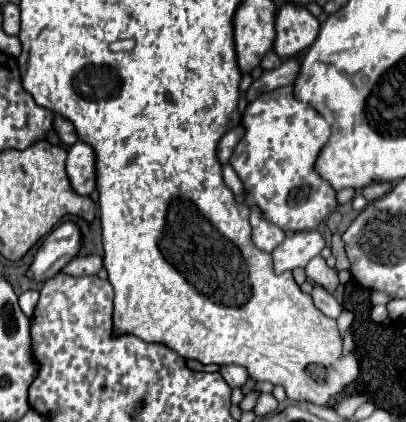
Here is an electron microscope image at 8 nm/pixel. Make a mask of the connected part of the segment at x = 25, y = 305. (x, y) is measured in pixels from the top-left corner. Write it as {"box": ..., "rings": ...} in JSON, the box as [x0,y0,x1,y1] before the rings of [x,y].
{"box":[18,291,38,315],"rings":[[[26,291],[18,297],[18,303],[20,303],[20,309],[22,313],[26,315],[32,315],[34,309],[36,309],[36,303],[38,303],[38,291]]]}

